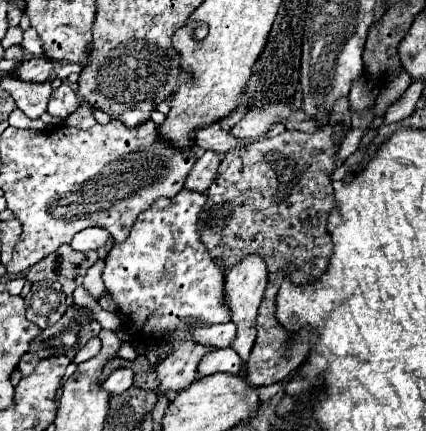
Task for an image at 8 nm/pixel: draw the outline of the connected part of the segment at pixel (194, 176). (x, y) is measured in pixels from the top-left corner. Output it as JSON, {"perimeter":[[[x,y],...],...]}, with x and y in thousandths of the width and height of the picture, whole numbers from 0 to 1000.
{"perimeter":[[[479,353],[460,381],[451,385],[437,422],[432,422],[432,436],[437,441],[455,441],[455,445],[479,445],[488,441],[493,422],[502,418],[507,408],[507,394],[512,394],[512,381],[516,381],[516,357],[507,353]]]}

